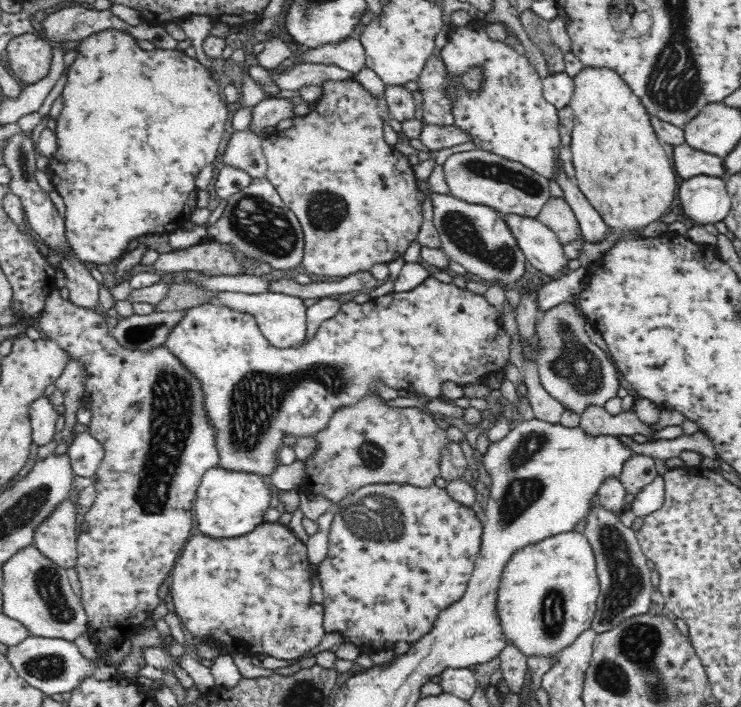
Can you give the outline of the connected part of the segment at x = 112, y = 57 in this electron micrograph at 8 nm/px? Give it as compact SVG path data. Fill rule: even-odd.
M128 29L122 30L101 30L100 32L91 34L86 38L83 38L80 41L80 44L75 47L76 49L76 58L74 62L69 66L69 71L66 76L66 84L64 84L64 92L62 92L62 102L64 102L64 106L62 106L61 114L56 123L52 124L52 128L55 132L55 136L57 137L58 150L56 154L49 159L49 171L50 177L52 177L52 182L54 183L55 189L62 195L64 199L64 210L63 210L63 219L64 219L64 242L63 245L48 245L45 244L44 247L47 250L45 252L45 257L48 259L48 262L52 264L56 269L60 267L63 261L66 260L78 260L80 263L85 262L94 262L94 264L100 264L100 266L106 266L106 264L112 264L112 262L116 262L119 260L121 256L126 256L128 254L128 250L130 250L130 241L135 238L140 238L140 236L144 236L144 234L154 234L154 233L173 233L175 230L182 229L183 225L187 222L188 218L192 214L192 212L197 208L196 200L197 200L197 187L196 187L196 178L202 174L202 170L204 168L208 168L214 160L216 160L216 156L218 156L218 146L220 146L220 142L222 142L222 136L226 134L226 124L228 124L228 120L230 120L230 110L226 107L226 100L223 95L223 86L221 85L220 79L218 79L218 75L212 72L212 68L206 68L202 62L198 61L198 59L190 58L186 56L184 52L179 52L175 50L164 50L164 49L154 49L152 51L146 51L140 48L140 44L138 44L138 37L132 33L132 31Z

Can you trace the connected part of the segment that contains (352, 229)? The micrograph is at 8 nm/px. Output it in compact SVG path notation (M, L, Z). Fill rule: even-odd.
M328 82L328 84L324 84L321 87L321 90L324 90L324 98L320 100L320 102L314 104L314 110L312 110L308 115L302 117L298 116L292 120L293 126L290 129L284 129L281 131L275 131L272 136L266 136L263 139L262 146L264 149L264 154L267 160L267 169L265 172L265 177L268 179L268 182L277 190L277 193L280 195L281 201L288 207L288 210L291 210L292 213L295 214L295 217L298 219L300 223L302 234L303 234L303 257L301 260L302 268L306 270L309 274L314 274L314 276L348 276L349 274L354 274L360 271L367 271L374 266L374 264L378 264L381 262L389 263L392 260L396 260L396 258L400 258L400 256L404 255L408 246L410 246L411 242L416 241L417 234L420 230L420 226L422 223L422 213L421 213L421 205L418 200L416 200L416 196L418 196L418 187L416 185L416 177L413 170L410 168L410 163L408 163L407 159L407 151L403 149L403 147L393 147L390 146L383 139L383 122L386 120L386 116L388 116L387 108L385 102L383 102L383 98L380 102L375 102L373 98L370 98L370 95L359 85L358 82Z

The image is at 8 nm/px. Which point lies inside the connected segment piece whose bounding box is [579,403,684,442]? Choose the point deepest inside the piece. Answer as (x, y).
(595, 419)

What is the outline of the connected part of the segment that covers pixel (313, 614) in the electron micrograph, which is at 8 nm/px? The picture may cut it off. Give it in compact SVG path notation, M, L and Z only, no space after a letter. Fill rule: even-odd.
M266 521L257 526L256 530L248 532L246 536L240 536L240 538L210 540L210 538L204 538L200 534L193 535L190 538L190 542L187 542L186 546L182 549L182 554L176 559L170 571L169 594L170 598L172 598L172 604L174 604L174 612L181 622L184 634L191 636L194 642L198 642L198 644L210 644L210 646L218 648L222 654L229 654L231 657L234 654L241 654L251 659L253 656L266 654L266 656L280 658L280 660L293 660L302 657L305 652L312 650L312 648L318 646L324 640L323 622L325 610L322 603L310 603L311 578L312 563L308 559L306 543L304 544L300 538L296 537L296 534L288 526L278 521Z

